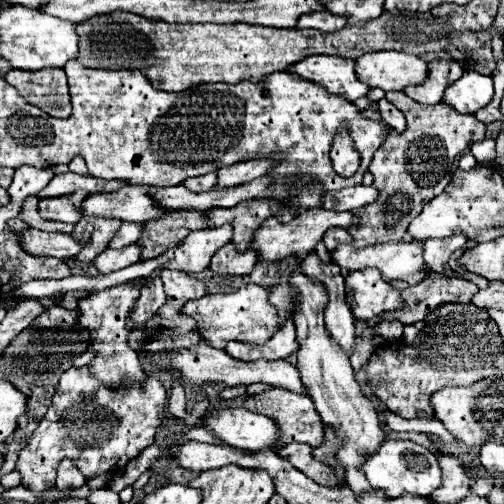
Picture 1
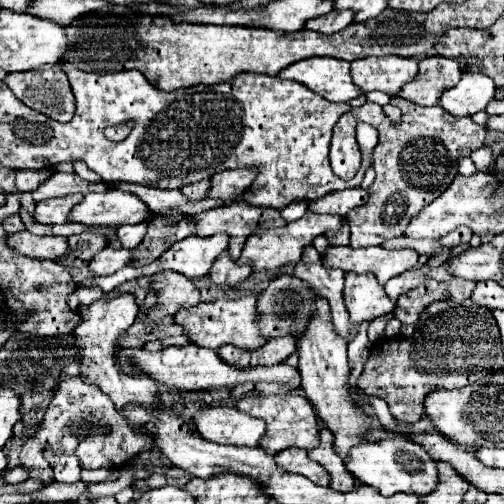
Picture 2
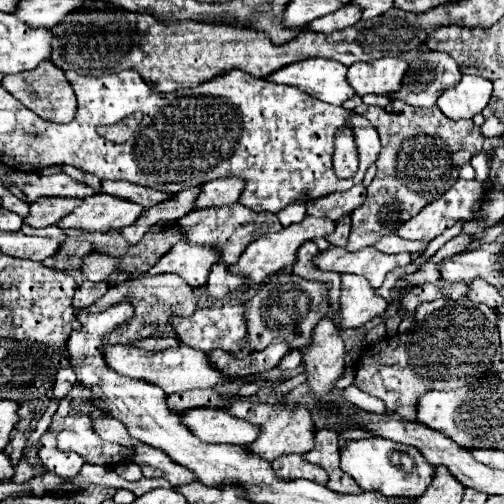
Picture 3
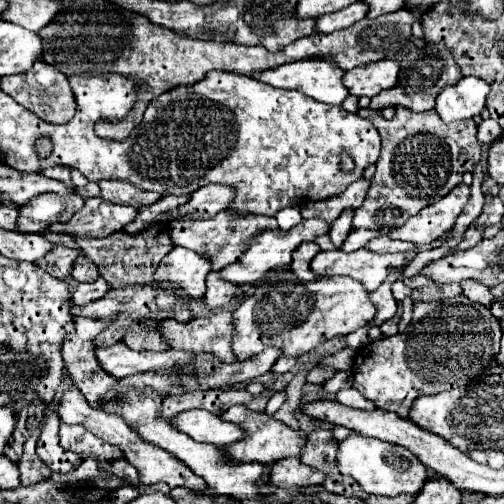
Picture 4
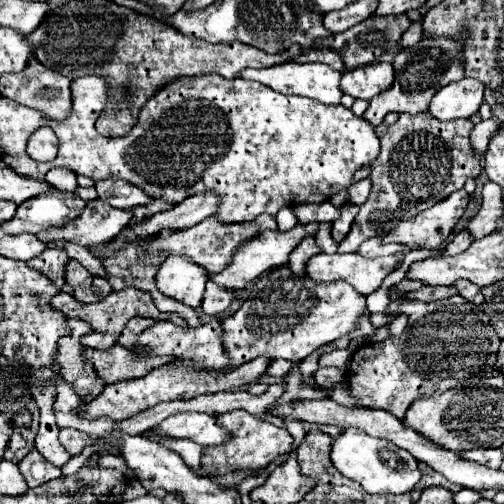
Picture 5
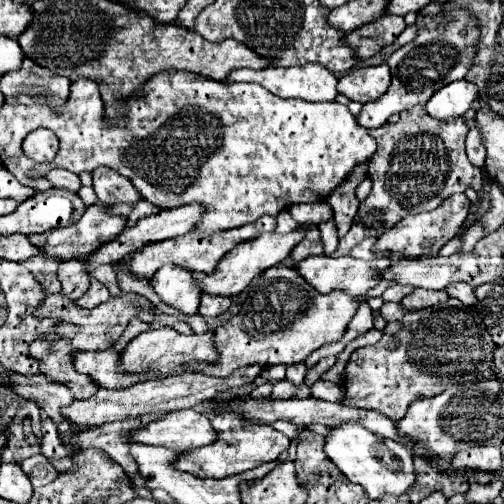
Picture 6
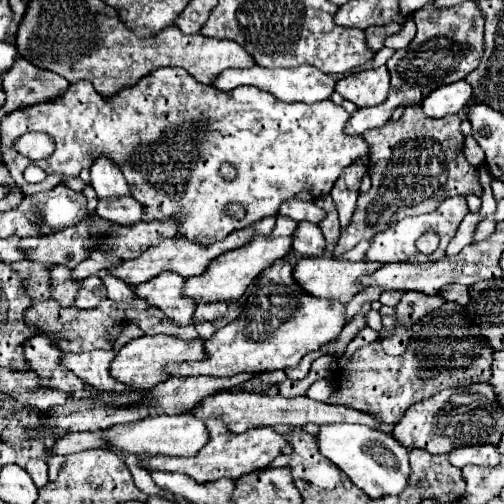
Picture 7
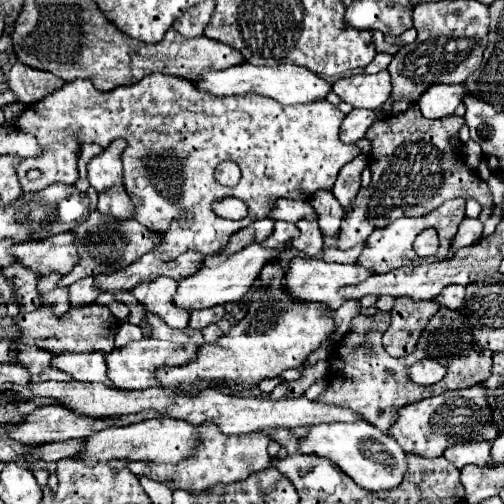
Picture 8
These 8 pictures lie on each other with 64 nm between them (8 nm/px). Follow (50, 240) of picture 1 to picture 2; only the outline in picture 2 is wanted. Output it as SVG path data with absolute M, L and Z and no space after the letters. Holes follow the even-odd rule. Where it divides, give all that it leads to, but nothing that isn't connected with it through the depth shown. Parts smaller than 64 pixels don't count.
M26 230L16 232L16 234L6 234L6 244L28 258L38 258L38 260L52 260L58 256L64 256L68 252L68 242L62 236L34 236Z

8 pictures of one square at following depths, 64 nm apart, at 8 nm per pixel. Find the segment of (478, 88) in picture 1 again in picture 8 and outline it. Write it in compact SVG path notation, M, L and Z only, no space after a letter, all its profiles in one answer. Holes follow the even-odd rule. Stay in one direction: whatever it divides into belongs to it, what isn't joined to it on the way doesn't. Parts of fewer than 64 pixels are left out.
M436 84L420 96L418 106L424 118L438 120L438 118L450 116L456 110L456 106L462 102L464 96L466 96L466 88L460 84L454 84L454 86Z

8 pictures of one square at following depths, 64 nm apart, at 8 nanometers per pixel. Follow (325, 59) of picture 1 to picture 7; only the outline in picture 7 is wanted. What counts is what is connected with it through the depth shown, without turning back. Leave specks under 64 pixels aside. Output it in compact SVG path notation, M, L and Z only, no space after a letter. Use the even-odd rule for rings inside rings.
M302 64L296 68L260 68L260 66L228 68L220 76L216 76L210 84L222 92L230 92L232 88L238 88L238 86L256 86L264 92L270 92L272 96L276 96L282 102L308 102L308 104L312 104L312 102L322 102L322 100L330 98L334 92L336 80L332 76L320 72L318 68Z

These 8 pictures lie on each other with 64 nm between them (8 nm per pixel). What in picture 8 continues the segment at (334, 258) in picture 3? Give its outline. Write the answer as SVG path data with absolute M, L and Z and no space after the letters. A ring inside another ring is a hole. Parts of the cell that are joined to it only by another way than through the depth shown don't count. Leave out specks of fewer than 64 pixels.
M296 256L284 274L282 286L296 302L318 302L330 310L336 310L344 304L344 300L340 300L338 296L338 288L360 284L368 276L370 272L366 268L360 268L358 264L330 264L330 262L324 262L322 258Z

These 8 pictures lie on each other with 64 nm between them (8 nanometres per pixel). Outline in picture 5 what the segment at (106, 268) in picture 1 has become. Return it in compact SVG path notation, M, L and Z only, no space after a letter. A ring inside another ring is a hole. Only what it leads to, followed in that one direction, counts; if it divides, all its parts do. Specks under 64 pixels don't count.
M68 260L68 266L66 266L66 284L72 290L88 288L92 284L92 274L84 266L80 266L80 262Z

